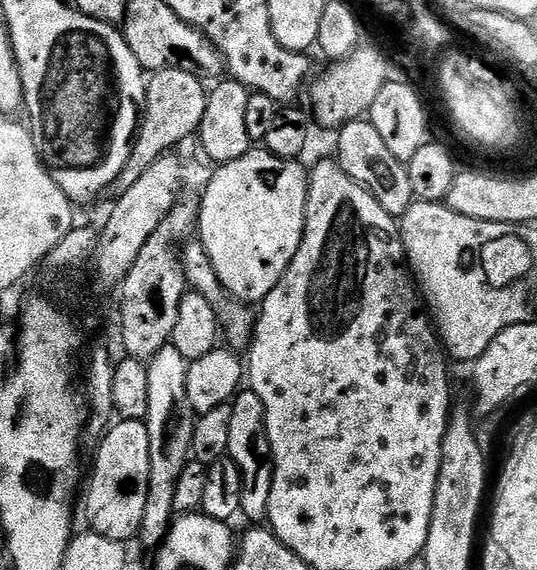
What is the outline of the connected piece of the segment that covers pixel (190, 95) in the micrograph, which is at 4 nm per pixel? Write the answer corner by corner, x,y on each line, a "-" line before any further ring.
178,68
158,70
147,79
147,84
146,104
136,131
136,141
132,144
130,160
126,160
126,168
118,172
118,180
114,180
106,191
107,197
110,196
112,200
126,196
126,191
137,182
142,172
146,172
146,168
150,168
150,164
175,151
175,146
186,141
191,134
193,137
199,131
202,116
206,113
208,90
196,74

